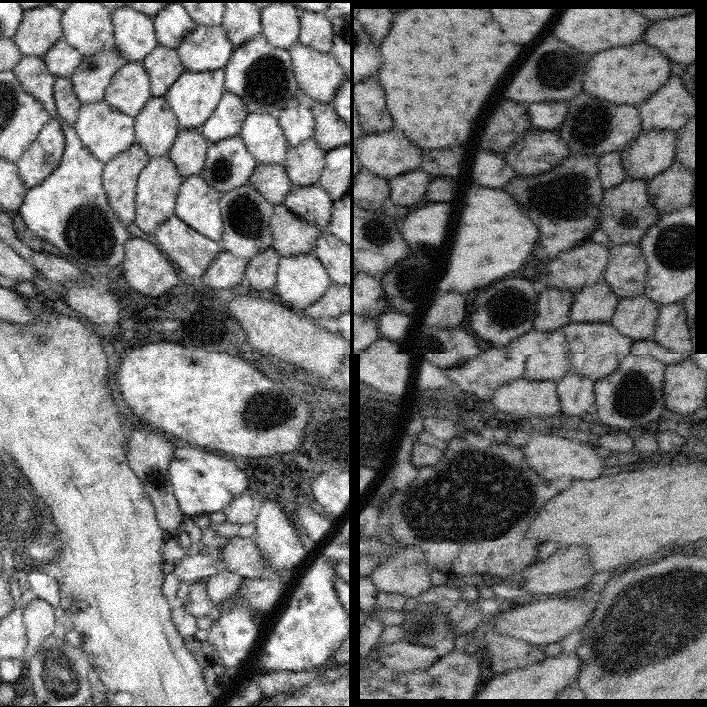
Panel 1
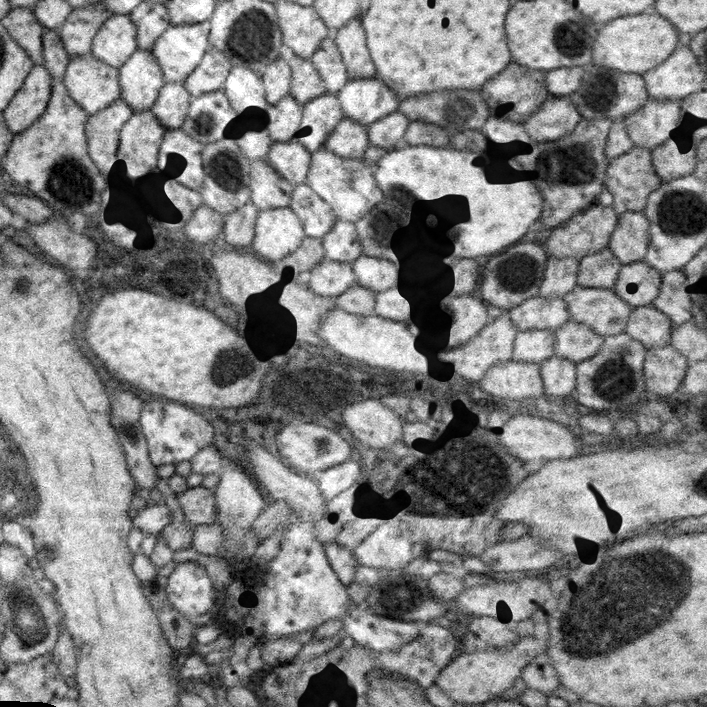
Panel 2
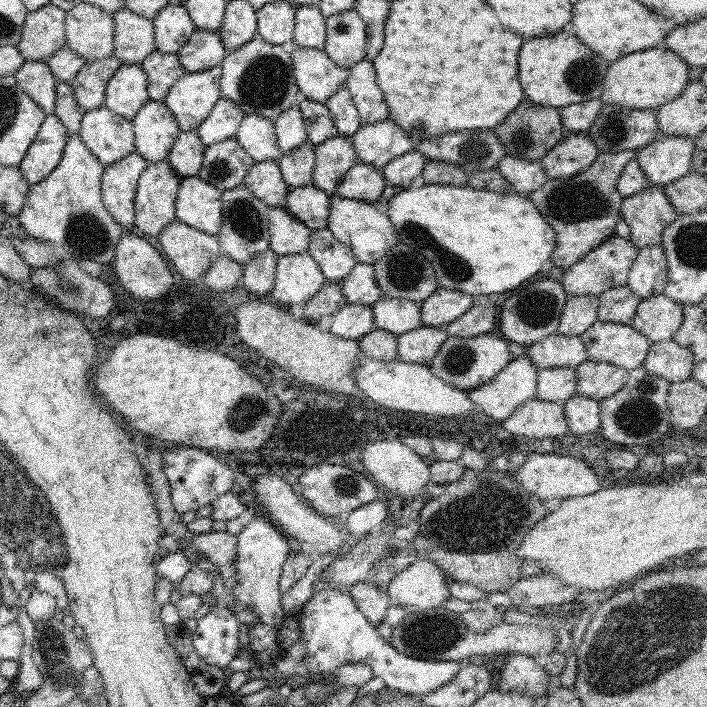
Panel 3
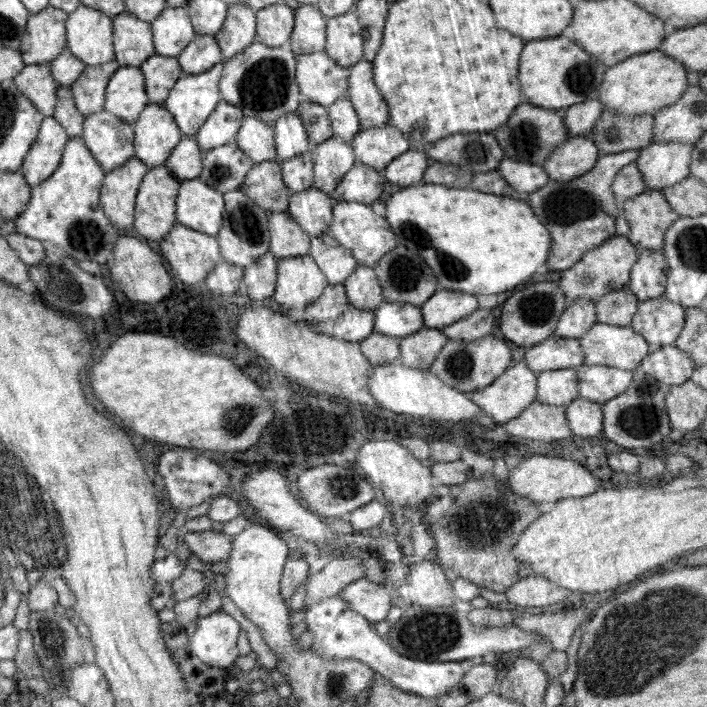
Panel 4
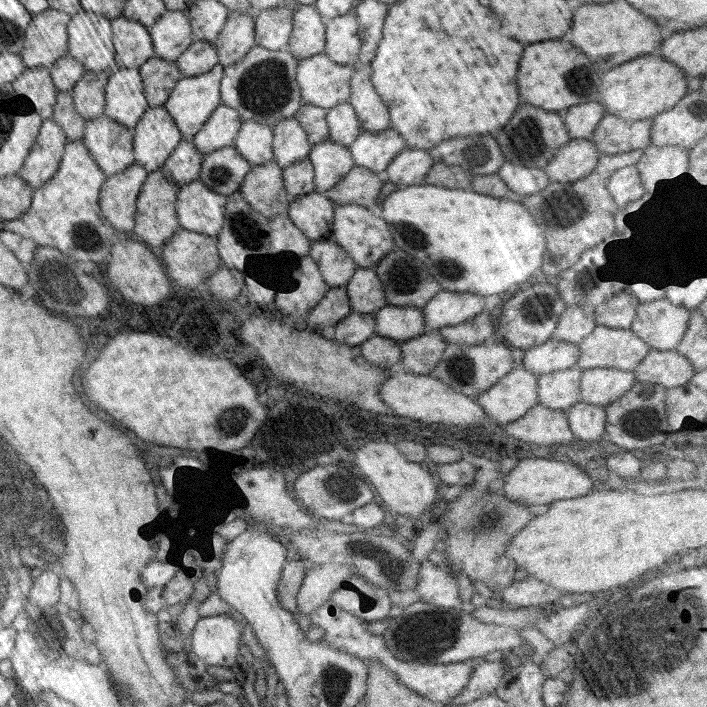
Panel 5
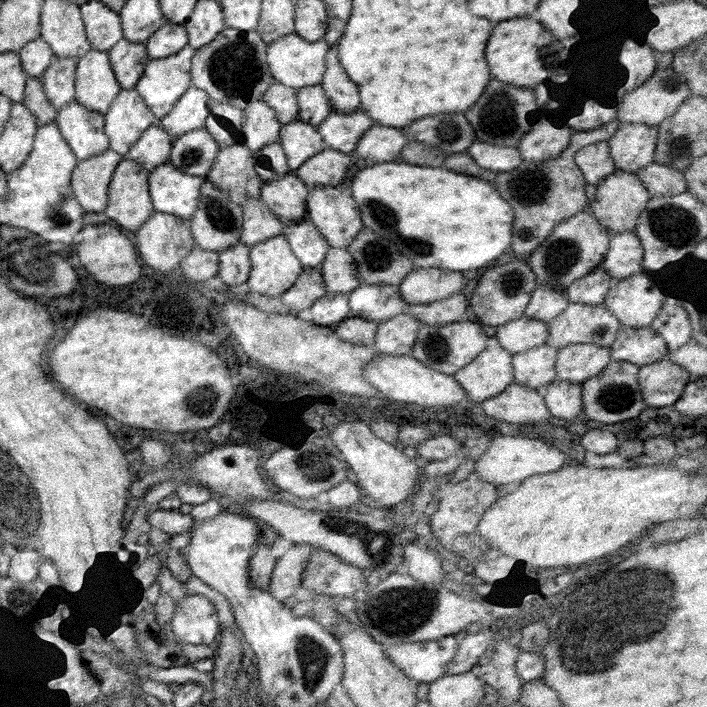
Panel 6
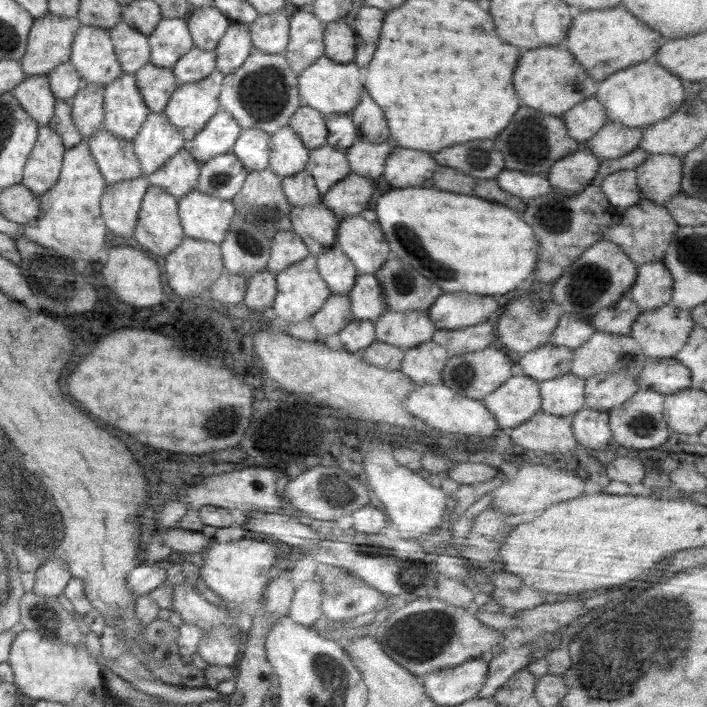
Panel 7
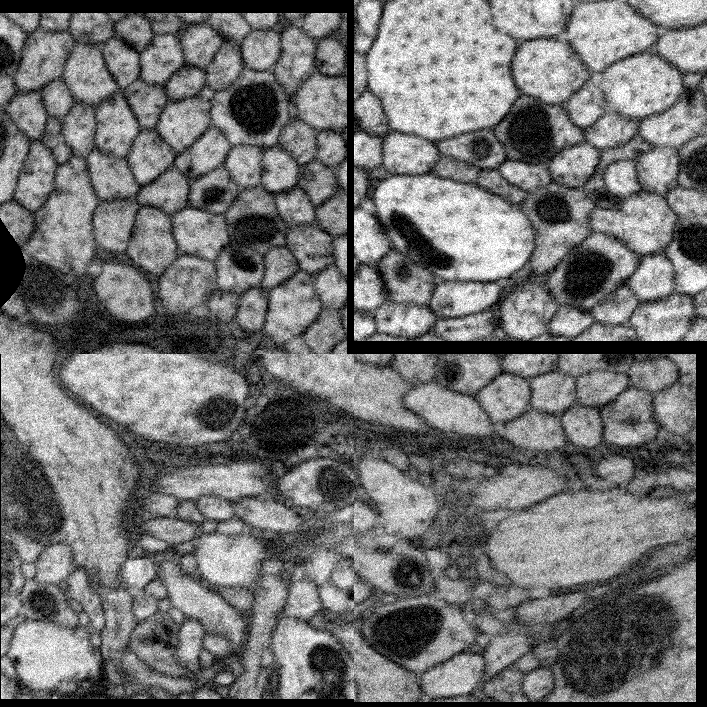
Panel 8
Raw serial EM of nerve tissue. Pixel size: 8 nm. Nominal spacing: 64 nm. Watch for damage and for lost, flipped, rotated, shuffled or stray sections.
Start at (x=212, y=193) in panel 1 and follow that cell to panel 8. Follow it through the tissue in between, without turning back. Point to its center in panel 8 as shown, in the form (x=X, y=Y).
(x=200, y=234)

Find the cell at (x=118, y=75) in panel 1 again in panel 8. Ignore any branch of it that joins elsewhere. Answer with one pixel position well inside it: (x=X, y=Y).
(x=116, y=129)

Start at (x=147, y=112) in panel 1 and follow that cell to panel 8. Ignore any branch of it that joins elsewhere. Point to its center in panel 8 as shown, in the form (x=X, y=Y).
(x=149, y=158)

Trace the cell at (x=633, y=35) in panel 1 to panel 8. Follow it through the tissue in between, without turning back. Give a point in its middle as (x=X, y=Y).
(x=600, y=32)

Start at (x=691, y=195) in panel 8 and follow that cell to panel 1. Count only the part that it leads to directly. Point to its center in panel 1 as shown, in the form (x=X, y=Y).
(x=672, y=190)

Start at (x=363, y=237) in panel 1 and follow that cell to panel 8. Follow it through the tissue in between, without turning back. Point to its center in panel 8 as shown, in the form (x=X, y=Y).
(x=361, y=233)

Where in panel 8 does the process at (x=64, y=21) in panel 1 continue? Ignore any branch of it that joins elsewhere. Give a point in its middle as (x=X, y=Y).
(x=86, y=77)

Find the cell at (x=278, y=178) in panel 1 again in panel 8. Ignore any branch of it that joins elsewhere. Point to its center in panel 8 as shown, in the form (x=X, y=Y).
(x=253, y=222)

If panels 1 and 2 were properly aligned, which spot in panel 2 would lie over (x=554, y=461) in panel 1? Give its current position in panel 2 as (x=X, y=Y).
(x=534, y=439)

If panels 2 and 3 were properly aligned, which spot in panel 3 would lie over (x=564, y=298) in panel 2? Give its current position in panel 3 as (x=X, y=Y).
(x=584, y=332)

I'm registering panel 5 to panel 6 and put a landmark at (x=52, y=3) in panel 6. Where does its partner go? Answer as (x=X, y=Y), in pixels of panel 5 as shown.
(x=82, y=23)

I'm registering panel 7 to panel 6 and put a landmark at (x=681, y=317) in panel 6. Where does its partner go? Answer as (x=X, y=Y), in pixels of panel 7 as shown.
(x=706, y=344)

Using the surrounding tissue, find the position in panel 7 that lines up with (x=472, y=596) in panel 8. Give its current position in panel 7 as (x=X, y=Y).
(x=483, y=602)

